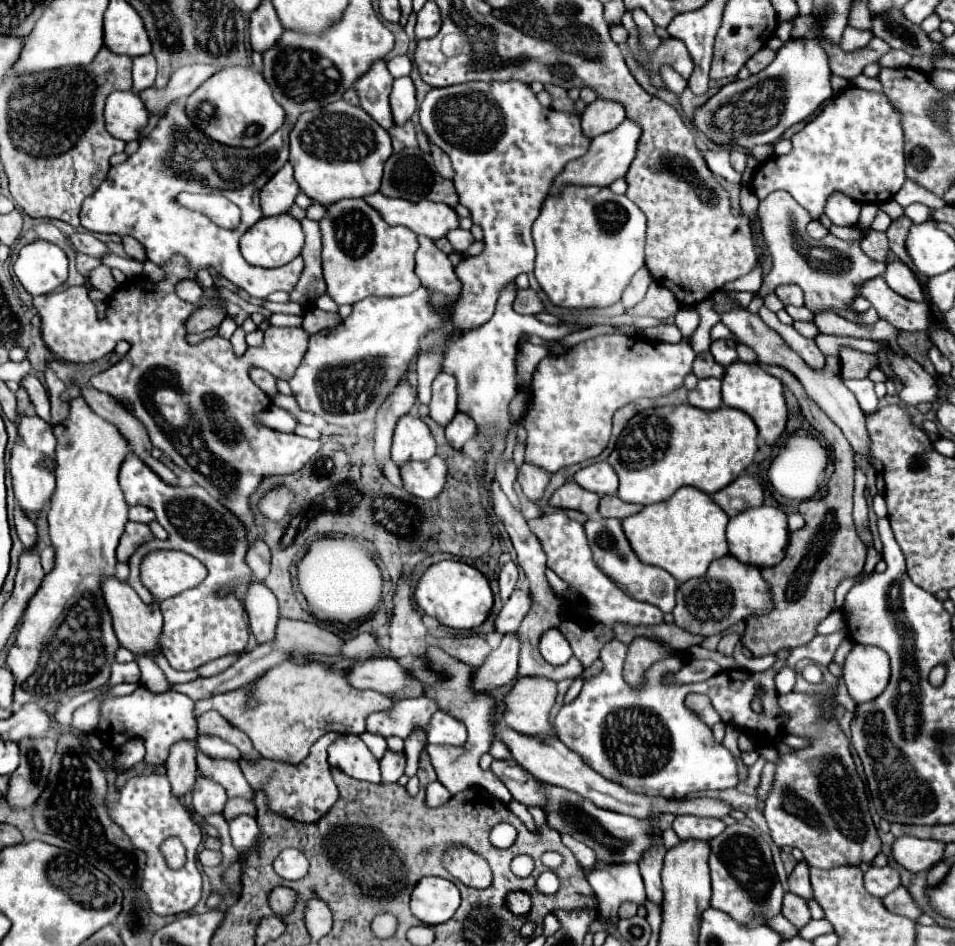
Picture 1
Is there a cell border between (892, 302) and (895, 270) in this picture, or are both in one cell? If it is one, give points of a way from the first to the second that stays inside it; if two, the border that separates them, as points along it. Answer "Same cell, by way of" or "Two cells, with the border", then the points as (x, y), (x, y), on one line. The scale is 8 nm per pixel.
Two cells, with the border (882, 276), (884, 281), (890, 286), (890, 289), (893, 289), (898, 295), (915, 302), (925, 300)

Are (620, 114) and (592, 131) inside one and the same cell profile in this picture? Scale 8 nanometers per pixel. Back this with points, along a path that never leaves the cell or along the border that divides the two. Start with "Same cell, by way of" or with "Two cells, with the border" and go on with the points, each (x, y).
Same cell, by way of (602, 115)

